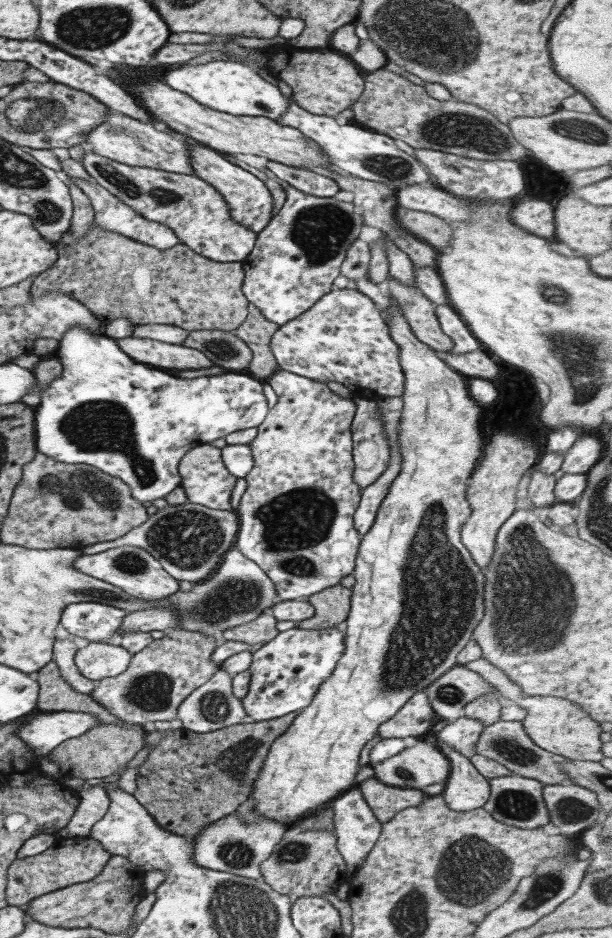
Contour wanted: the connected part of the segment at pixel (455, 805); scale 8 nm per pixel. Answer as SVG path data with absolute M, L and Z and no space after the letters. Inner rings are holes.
M437 744L451 762L442 796L452 810L469 811L483 807L491 795L489 779L482 776L470 759L449 744Z

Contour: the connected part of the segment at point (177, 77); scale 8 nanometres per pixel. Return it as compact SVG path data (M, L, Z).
M219 60L196 66L184 63L165 74L163 82L203 106L233 116L260 116L278 121L288 110L288 100L273 79L244 62Z

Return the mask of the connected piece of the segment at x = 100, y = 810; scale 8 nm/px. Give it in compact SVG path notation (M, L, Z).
M100 785L83 788L78 793L79 803L70 822L58 832L63 840L74 837L90 837L94 824L98 822L109 809L111 803L107 790Z

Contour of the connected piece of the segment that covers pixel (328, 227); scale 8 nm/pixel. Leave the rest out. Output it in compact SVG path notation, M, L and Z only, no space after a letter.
M278 180L286 193L285 203L268 226L257 233L252 252L241 262L245 272L244 296L261 313L278 326L294 320L331 291L334 279L341 274L341 264L351 243L360 236L363 218L352 203L332 198L312 196Z

